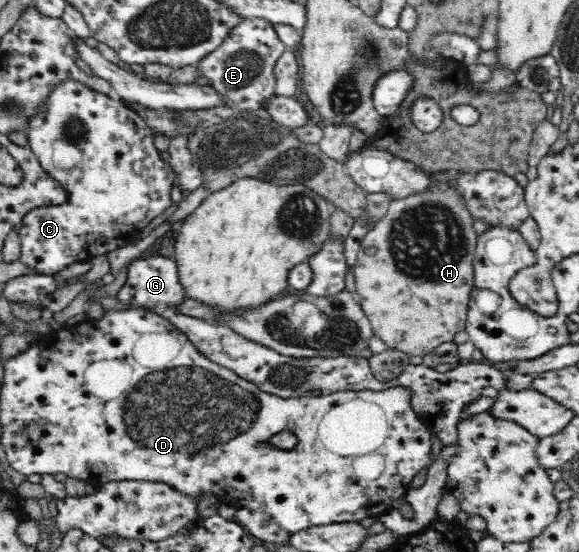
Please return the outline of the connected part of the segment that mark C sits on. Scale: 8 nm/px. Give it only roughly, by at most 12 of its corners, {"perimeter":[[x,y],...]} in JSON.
{"perimeter":[[54,86],[27,146],[66,191],[16,228],[49,278],[132,244],[176,183],[114,94]]}

